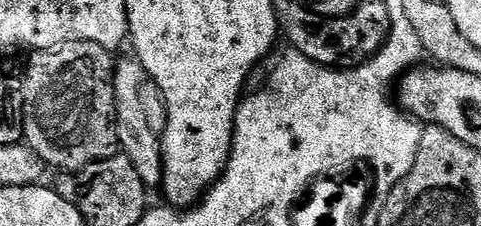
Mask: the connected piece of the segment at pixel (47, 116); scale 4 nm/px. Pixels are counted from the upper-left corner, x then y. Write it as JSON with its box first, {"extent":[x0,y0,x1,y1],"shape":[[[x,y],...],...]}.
{"extent":[22,38,119,173],"shape":[[[71,38],[53,51],[34,51],[31,54],[30,64],[26,67],[24,82],[22,84],[22,96],[26,102],[26,116],[22,122],[25,142],[40,156],[47,168],[55,167],[58,173],[73,173],[92,165],[96,161],[104,161],[108,157],[119,154],[118,145],[118,114],[116,113],[116,97],[114,96],[114,69],[116,66],[115,56],[100,45],[96,45],[87,39]]]}

